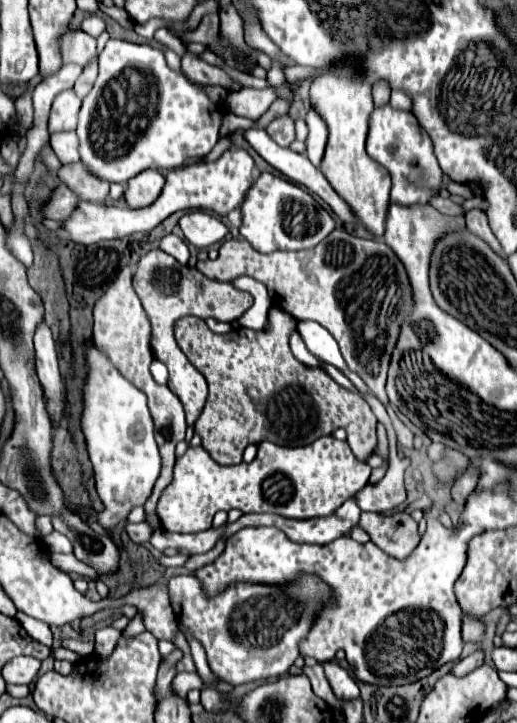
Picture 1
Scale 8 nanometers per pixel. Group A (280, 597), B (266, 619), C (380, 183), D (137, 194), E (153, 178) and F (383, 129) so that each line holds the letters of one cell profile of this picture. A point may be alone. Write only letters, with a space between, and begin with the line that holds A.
A B
C
D E
F

